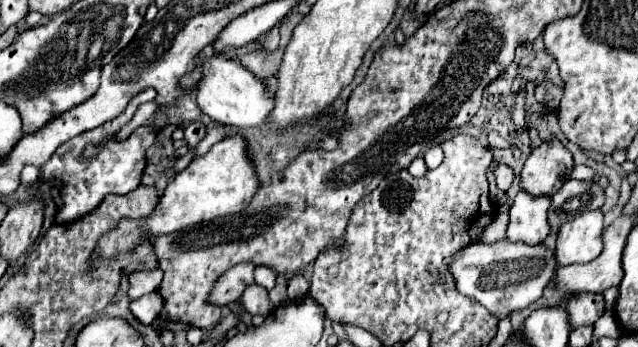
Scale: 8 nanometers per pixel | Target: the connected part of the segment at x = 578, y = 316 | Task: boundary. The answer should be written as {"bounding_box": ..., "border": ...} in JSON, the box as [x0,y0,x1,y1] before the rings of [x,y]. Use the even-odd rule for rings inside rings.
{"bounding_box":[566,294,604,330],"border":[[[578,294],[566,302],[568,322],[572,330],[580,326],[592,326],[604,314],[602,294]]]}

